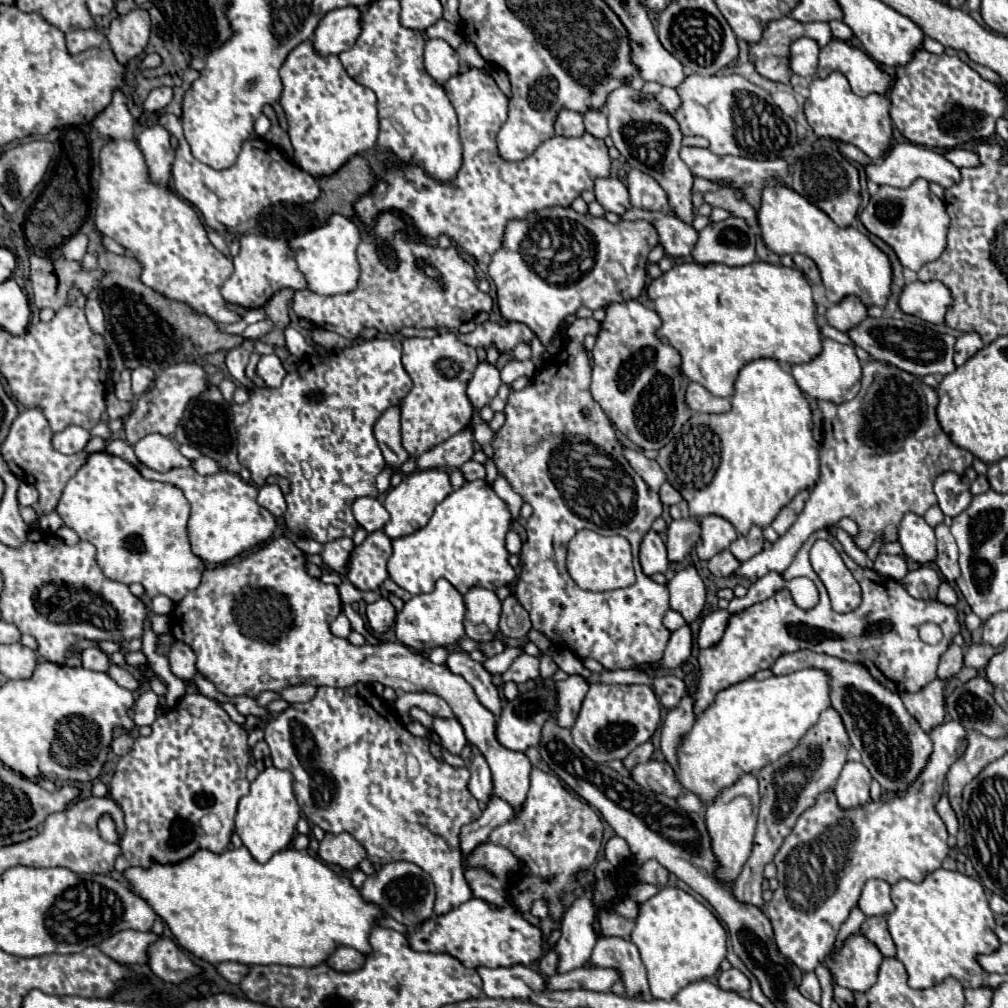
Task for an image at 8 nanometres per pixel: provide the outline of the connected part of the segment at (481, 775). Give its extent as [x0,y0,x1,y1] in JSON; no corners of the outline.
[468,754,492,802]

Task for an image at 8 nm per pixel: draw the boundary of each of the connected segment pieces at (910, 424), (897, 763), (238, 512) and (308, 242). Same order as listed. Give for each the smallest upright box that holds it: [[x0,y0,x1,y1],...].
[[736,360,974,580],[772,650,932,792],[106,438,276,564],[286,214,362,296]]

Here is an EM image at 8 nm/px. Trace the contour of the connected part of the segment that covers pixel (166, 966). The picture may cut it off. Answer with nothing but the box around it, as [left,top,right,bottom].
[148,936,200,984]

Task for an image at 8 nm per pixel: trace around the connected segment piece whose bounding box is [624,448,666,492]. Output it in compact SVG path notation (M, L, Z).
M624 448L624 456L630 462L630 466L636 470L636 474L648 484L650 490L658 492L660 486L666 482L666 474L662 472L660 464L654 460L648 460L642 452L638 450L626 450Z

